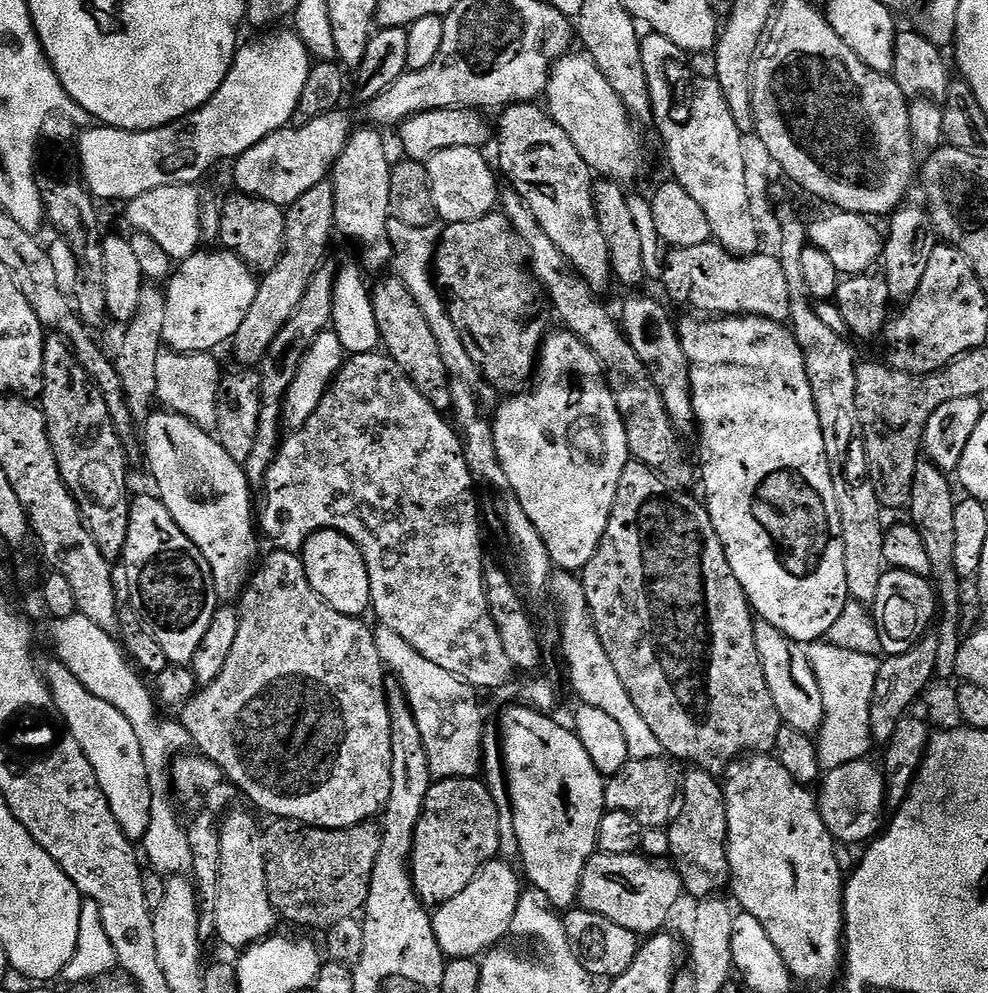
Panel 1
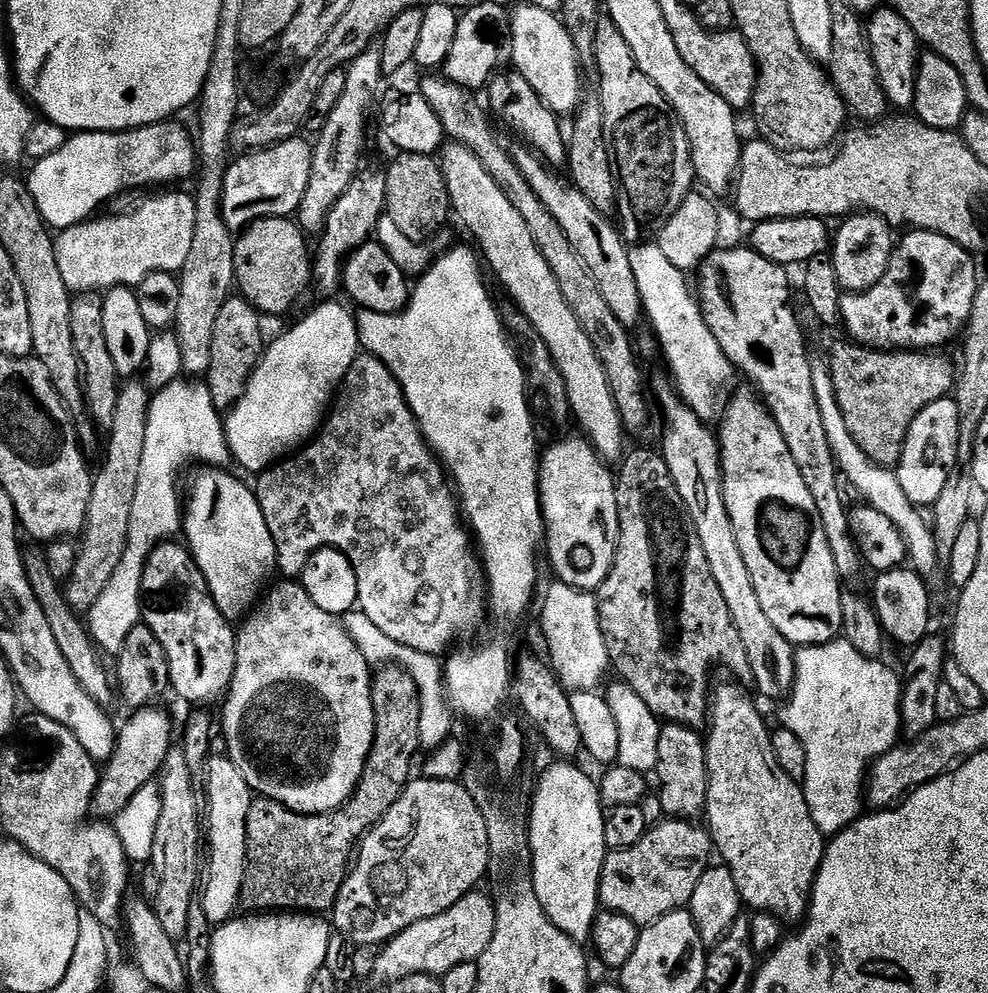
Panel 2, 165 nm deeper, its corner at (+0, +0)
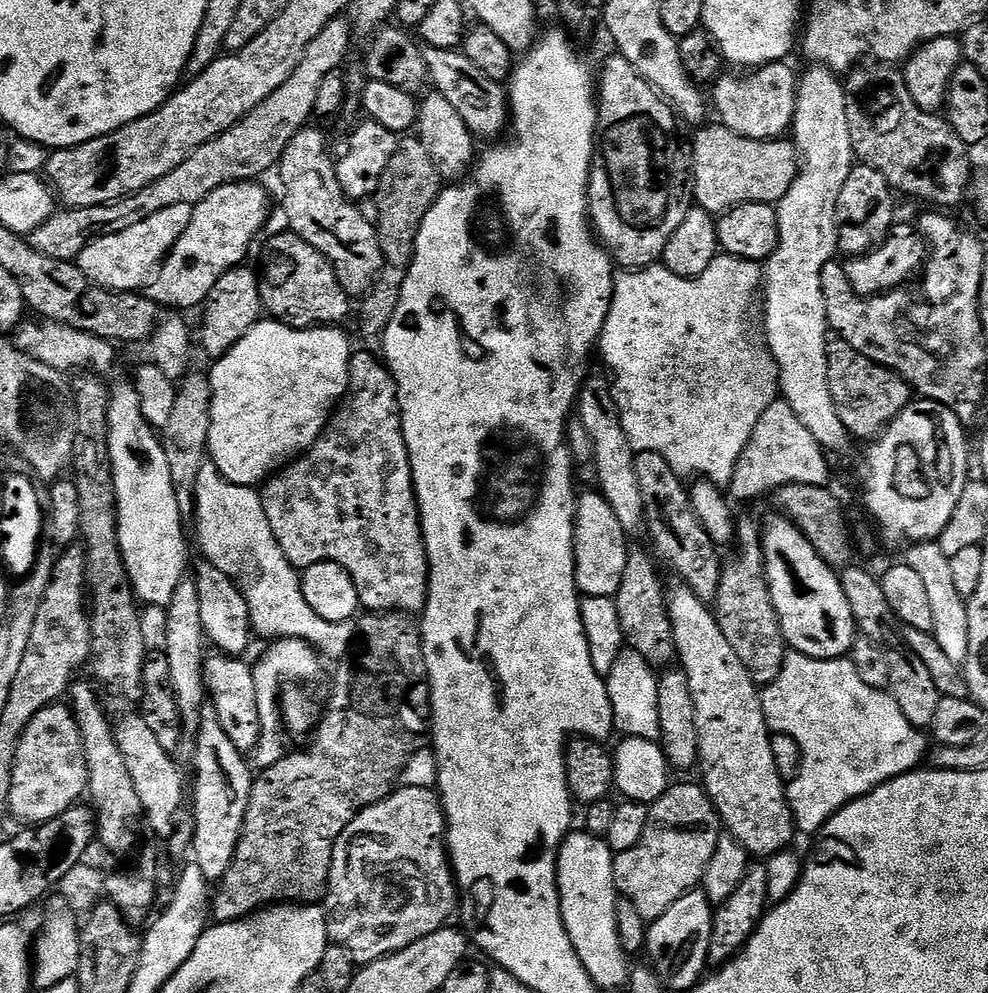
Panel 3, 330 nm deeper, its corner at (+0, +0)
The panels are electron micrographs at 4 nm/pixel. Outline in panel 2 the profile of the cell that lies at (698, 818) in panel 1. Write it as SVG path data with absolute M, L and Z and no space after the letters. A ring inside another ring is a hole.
M665 723L659 734L654 776L658 778L658 795L667 817L691 820L701 817L707 807L709 790L707 745L703 735L685 724Z

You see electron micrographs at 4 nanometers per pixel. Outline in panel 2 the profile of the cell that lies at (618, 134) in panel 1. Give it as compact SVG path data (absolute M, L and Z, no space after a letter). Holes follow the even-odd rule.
M524 2L516 9L513 7L510 12L510 60L515 71L520 72L522 78L530 82L530 86L534 86L534 90L548 103L548 108L552 112L559 116L566 116L566 113L569 115L579 107L584 94L580 82L582 72L573 39L570 38L563 19L557 13L538 10L538 6L534 6L531 2Z

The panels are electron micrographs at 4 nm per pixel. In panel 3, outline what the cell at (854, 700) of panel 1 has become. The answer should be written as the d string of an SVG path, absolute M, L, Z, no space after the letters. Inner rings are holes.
M789 651L785 655L784 665L780 667L778 678L774 678L774 682L770 682L763 689L760 701L764 711L764 720L768 723L769 729L781 736L794 738L794 742L798 742L798 746L802 750L802 766L798 770L798 774L792 780L787 781L786 784L788 805L792 811L792 822L801 833L812 832L811 834L819 834L826 826L826 822L830 822L830 818L834 818L834 814L838 814L838 810L842 810L850 802L868 796L875 788L885 784L887 780L893 780L899 776L905 776L908 772L917 771L921 767L920 759L923 758L924 751L926 751L925 756L929 751L929 737L921 729L914 727L910 722L906 722L902 710L898 710L898 702L894 702L894 698L887 690L866 686L866 682L862 682L862 678L858 678L858 670L854 670L851 659L848 658L819 660L818 658L810 658L801 652Z

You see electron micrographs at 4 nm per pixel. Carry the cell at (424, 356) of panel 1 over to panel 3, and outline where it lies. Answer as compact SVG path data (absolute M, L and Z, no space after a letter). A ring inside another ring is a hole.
M315 126L300 131L286 146L278 165L280 184L284 187L284 216L288 219L287 227L293 234L300 236L310 246L314 246L328 261L346 294L350 298L363 298L371 292L372 287L380 279L380 271L384 265L380 239L375 224L362 218L357 205L349 200L338 182L336 160L328 153L328 140Z

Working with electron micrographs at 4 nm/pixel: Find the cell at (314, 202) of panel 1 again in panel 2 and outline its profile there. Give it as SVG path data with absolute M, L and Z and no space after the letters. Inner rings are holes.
M369 46L347 65L346 90L342 93L342 98L338 98L334 110L323 117L320 137L314 140L310 182L306 182L306 194L302 194L298 213L298 223L305 233L323 232L326 218L330 218L330 210L334 210L334 202L338 202L338 198L346 194L350 182L354 182L354 178L362 170L360 159L364 156L364 143L368 140L368 107L377 103L376 91L380 88L380 80L384 79L379 47Z

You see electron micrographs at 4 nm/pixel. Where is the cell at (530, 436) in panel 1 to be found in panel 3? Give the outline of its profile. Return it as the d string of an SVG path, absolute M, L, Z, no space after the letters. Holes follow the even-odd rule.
M584 490L579 493L576 502L576 525L574 526L574 558L576 559L576 586L584 596L615 597L622 586L622 574L626 570L626 562L630 555L628 548L629 533L624 531L622 522L610 510L610 502L601 496L599 491Z

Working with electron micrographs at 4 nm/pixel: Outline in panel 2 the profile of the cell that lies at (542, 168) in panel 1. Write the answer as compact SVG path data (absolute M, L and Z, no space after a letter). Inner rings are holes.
M500 70L488 81L486 93L488 92L487 107L491 115L505 120L518 135L523 143L539 154L549 165L560 166L568 159L568 145L566 143L566 132L560 129L561 117L548 108L548 103L541 98L522 78L522 74L515 70ZM509 71L509 72L508 72ZM560 164L560 165L556 165Z

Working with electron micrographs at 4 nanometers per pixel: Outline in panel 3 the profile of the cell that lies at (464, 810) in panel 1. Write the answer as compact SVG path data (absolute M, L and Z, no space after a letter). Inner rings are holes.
M400 786L393 791L392 795L380 800L377 804L372 804L369 808L363 808L342 830L338 842L334 846L332 855L332 865L330 866L330 878L328 879L328 895L322 901L324 916L328 919L328 939L340 948L345 948L350 954L352 961L358 966L373 964L375 960L380 960L384 956L394 954L414 942L418 938L426 938L426 934L434 934L439 928L445 927L448 920L453 919L458 908L458 889L456 878L452 875L452 866L448 859L448 849L446 847L446 817L444 807L440 805L440 797L433 789L419 788L418 786Z

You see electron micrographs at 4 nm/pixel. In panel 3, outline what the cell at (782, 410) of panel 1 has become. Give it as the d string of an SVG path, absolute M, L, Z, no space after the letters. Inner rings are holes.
M783 514L763 521L762 543L764 573L785 645L793 652L819 660L847 657L858 633L854 614L850 614L850 602L842 594L839 575L810 546L802 530Z

